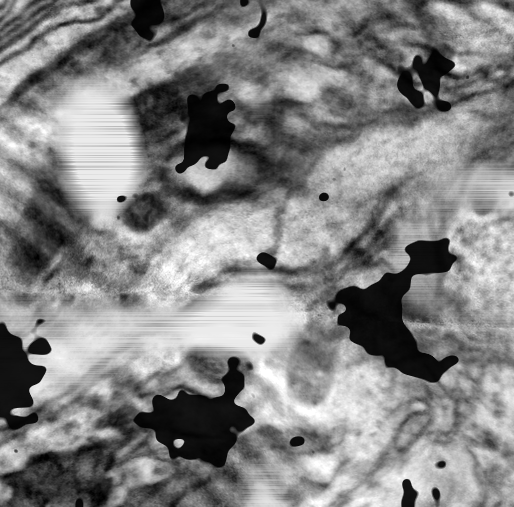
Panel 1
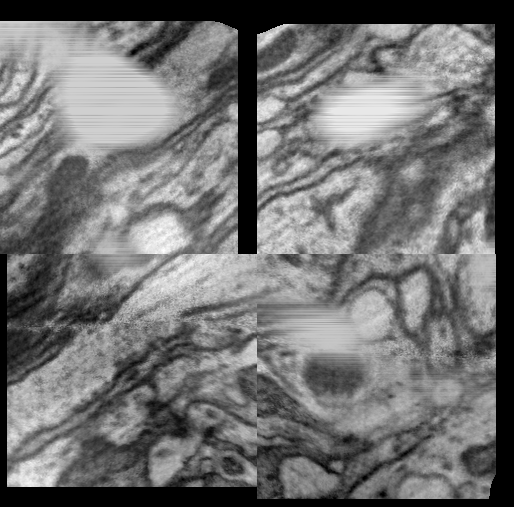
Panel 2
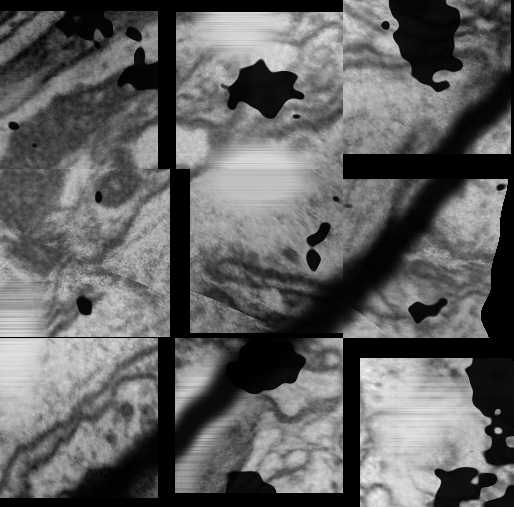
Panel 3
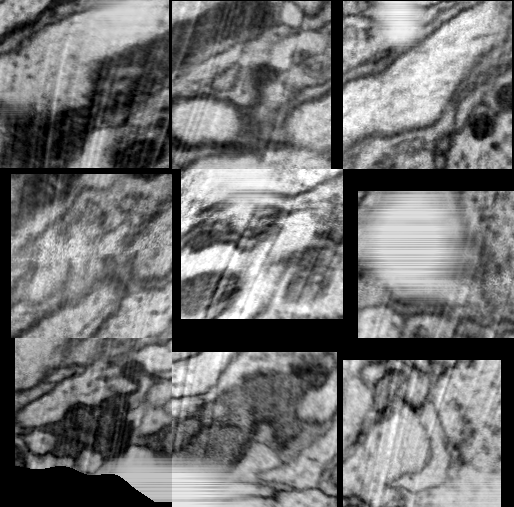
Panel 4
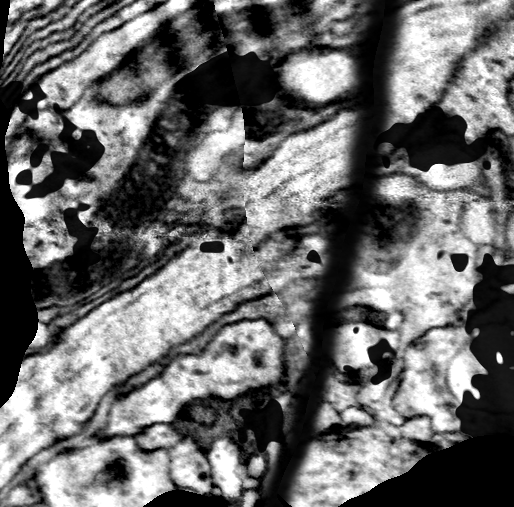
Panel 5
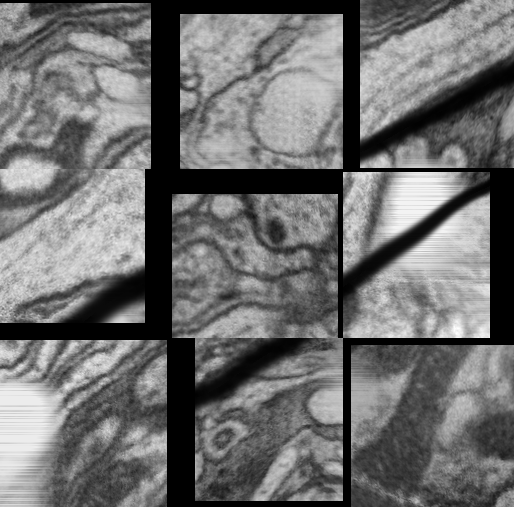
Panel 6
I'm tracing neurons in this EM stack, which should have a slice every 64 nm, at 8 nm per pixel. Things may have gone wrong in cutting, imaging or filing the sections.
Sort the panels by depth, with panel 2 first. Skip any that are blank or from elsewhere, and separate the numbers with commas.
2, 6, 5, 3, 1, 4

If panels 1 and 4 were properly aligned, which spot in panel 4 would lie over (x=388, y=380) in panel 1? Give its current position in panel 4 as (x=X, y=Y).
(x=399, y=332)

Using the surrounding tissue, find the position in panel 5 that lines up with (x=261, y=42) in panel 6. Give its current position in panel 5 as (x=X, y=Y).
(x=464, y=294)

